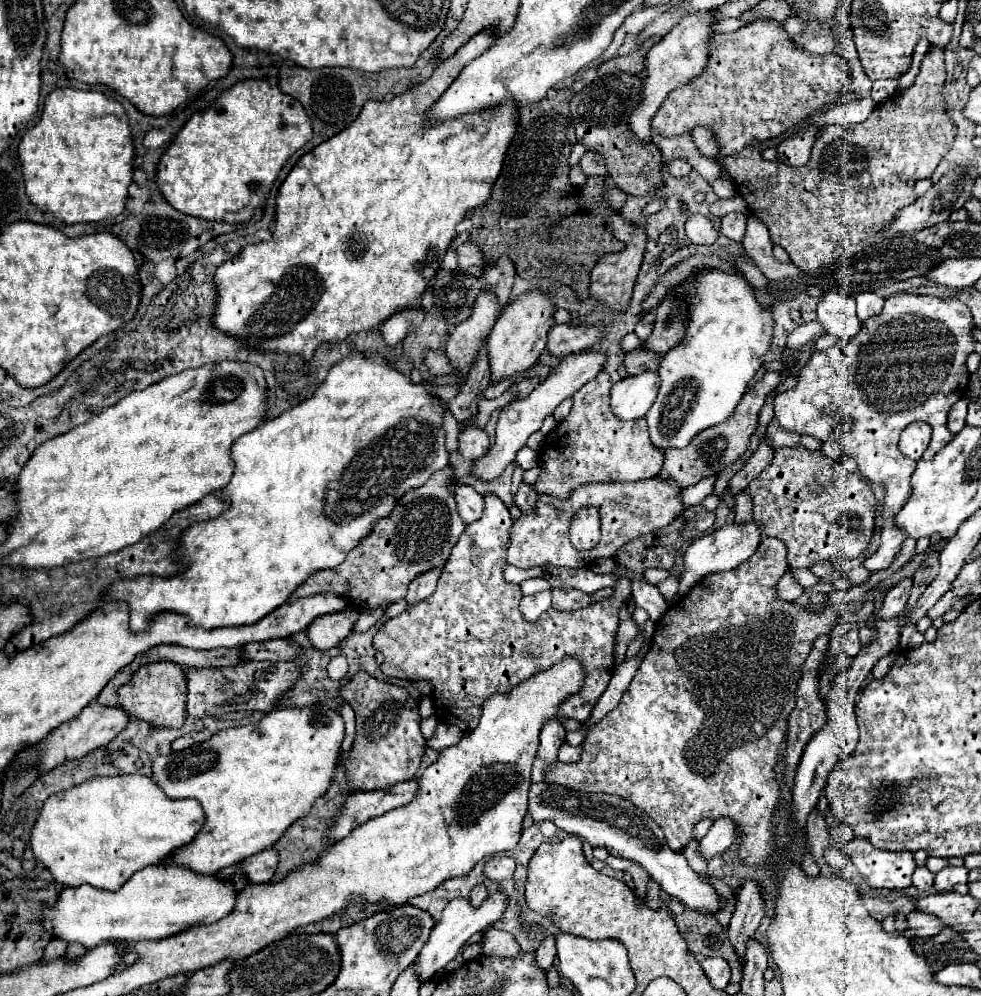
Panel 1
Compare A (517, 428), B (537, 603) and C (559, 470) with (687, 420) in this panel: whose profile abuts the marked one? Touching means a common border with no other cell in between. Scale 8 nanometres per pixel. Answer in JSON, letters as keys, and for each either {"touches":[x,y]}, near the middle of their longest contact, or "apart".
{"A":"apart","B":"apart","C":{"touches":[650,438]}}

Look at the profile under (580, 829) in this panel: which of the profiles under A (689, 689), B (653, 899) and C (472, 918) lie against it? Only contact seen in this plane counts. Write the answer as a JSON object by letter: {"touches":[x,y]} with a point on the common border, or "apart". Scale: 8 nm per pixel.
{"A":{"touches":[623,798]},"B":{"touches":[656,881]},"C":"apart"}

